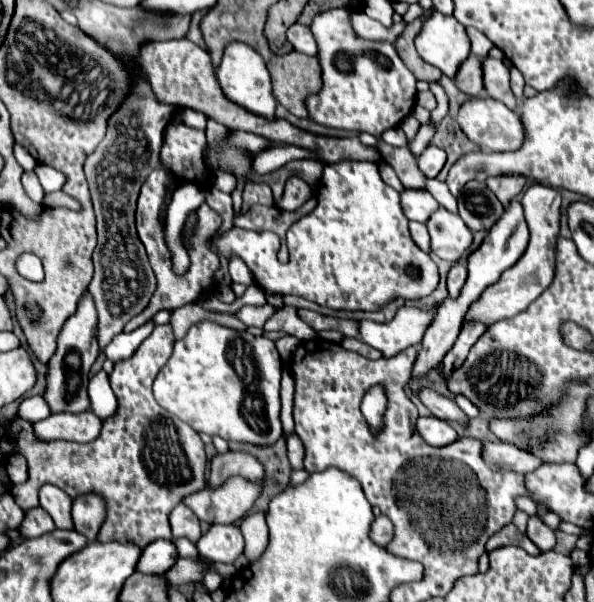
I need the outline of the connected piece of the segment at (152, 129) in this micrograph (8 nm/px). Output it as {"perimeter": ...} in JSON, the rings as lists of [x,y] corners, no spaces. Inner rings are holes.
{"perimeter":[[[146,78],[134,80],[126,102],[122,102],[122,106],[118,106],[118,110],[108,118],[104,140],[84,162],[84,174],[90,188],[98,232],[98,246],[92,254],[94,278],[88,290],[92,292],[98,310],[98,342],[102,350],[116,334],[124,330],[128,320],[148,306],[156,290],[154,272],[136,234],[134,210],[140,186],[160,164],[160,142],[174,112],[176,106],[162,106],[158,98],[154,98]]]}

